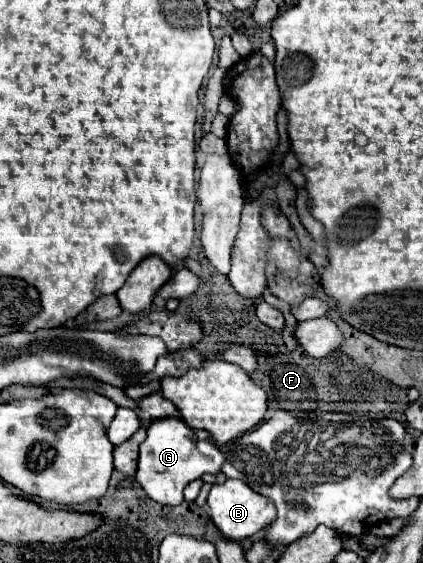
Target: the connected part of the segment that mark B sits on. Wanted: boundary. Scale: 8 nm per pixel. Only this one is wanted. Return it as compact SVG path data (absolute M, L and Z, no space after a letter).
M225 480L223 484L213 484L211 492L207 496L209 504L209 518L219 528L219 532L233 542L239 542L243 538L253 536L255 532L269 526L269 522L275 516L275 508L271 500L265 500L263 496L257 496L257 492L249 490L247 484L241 480Z

